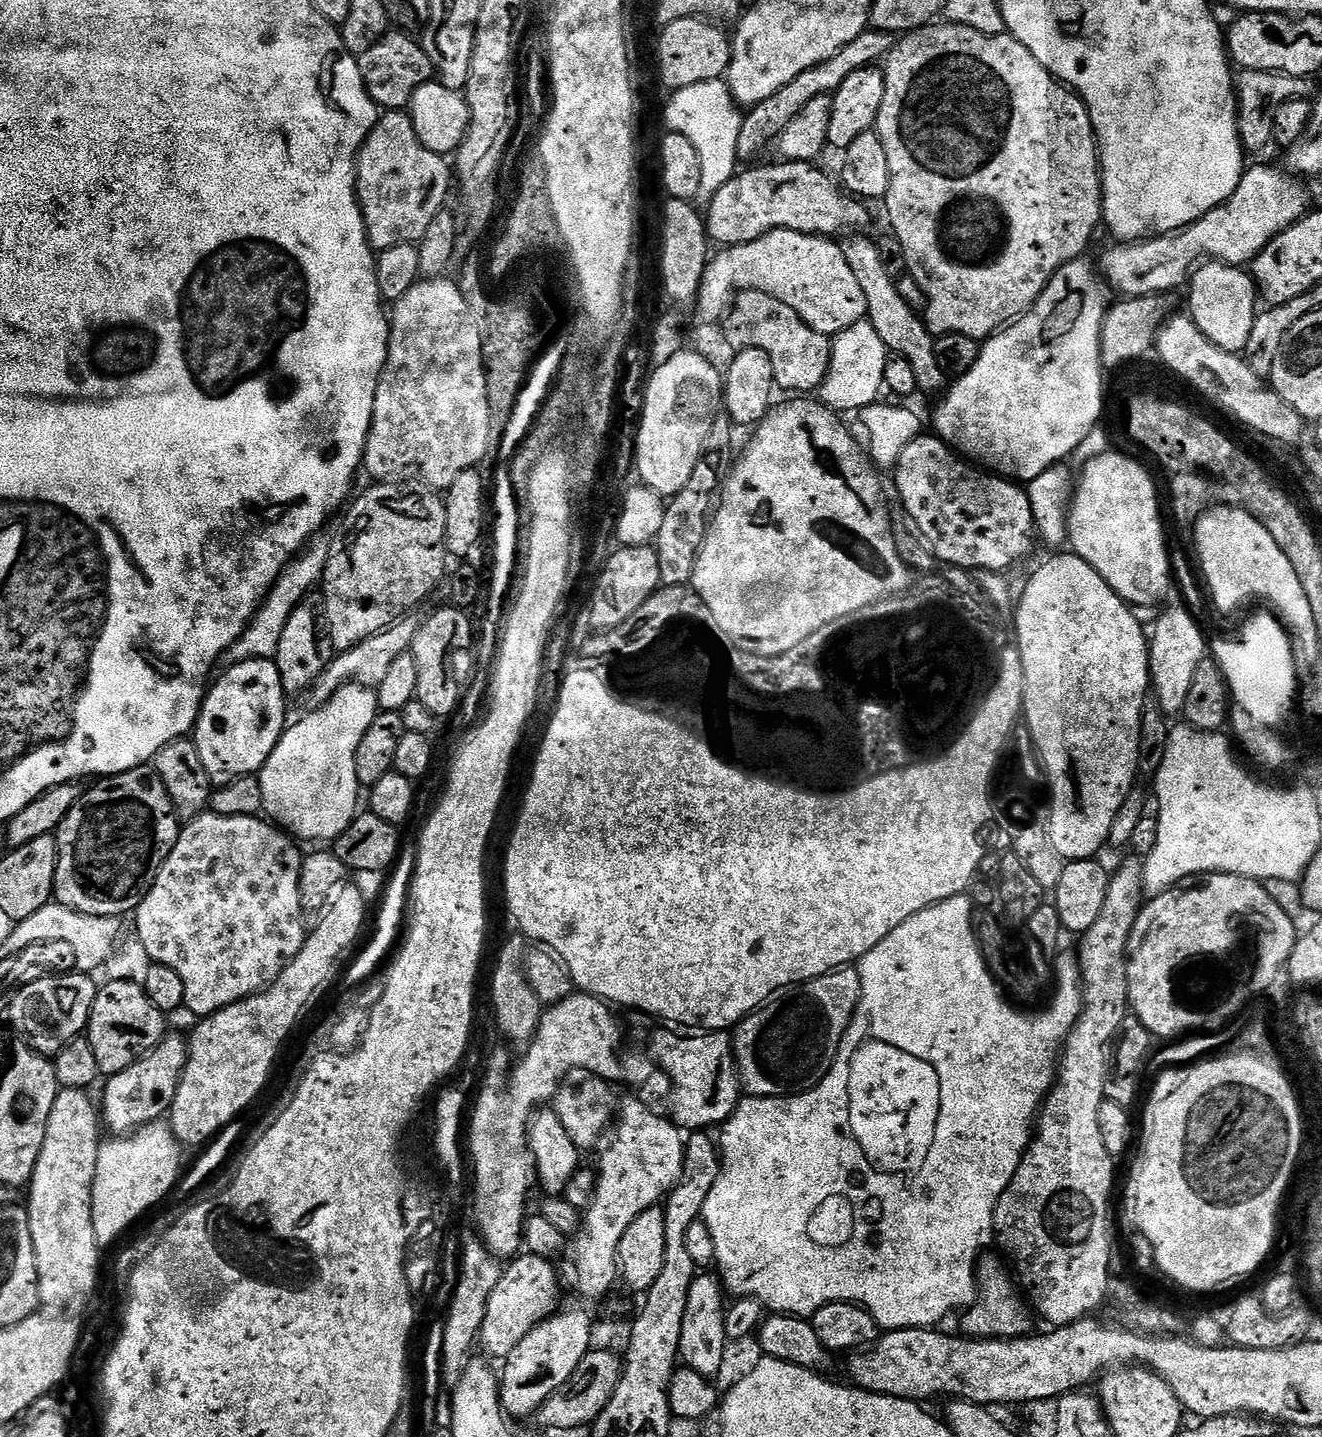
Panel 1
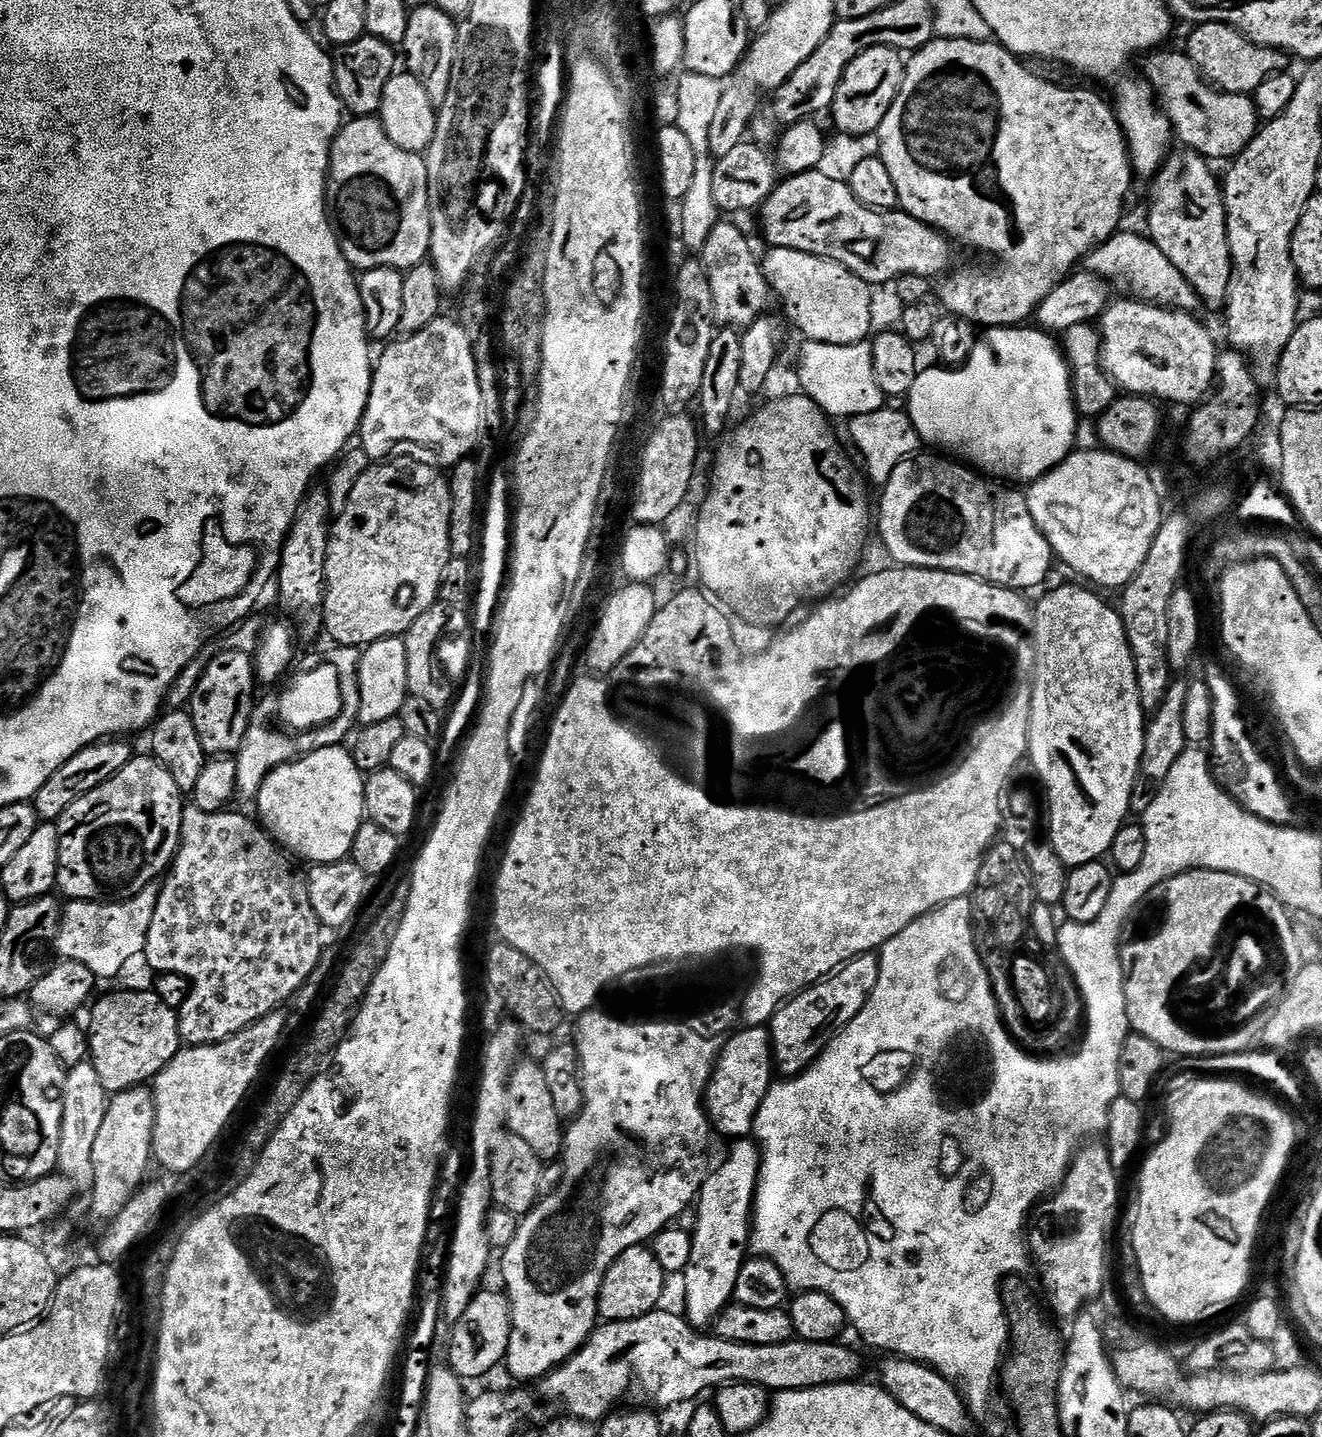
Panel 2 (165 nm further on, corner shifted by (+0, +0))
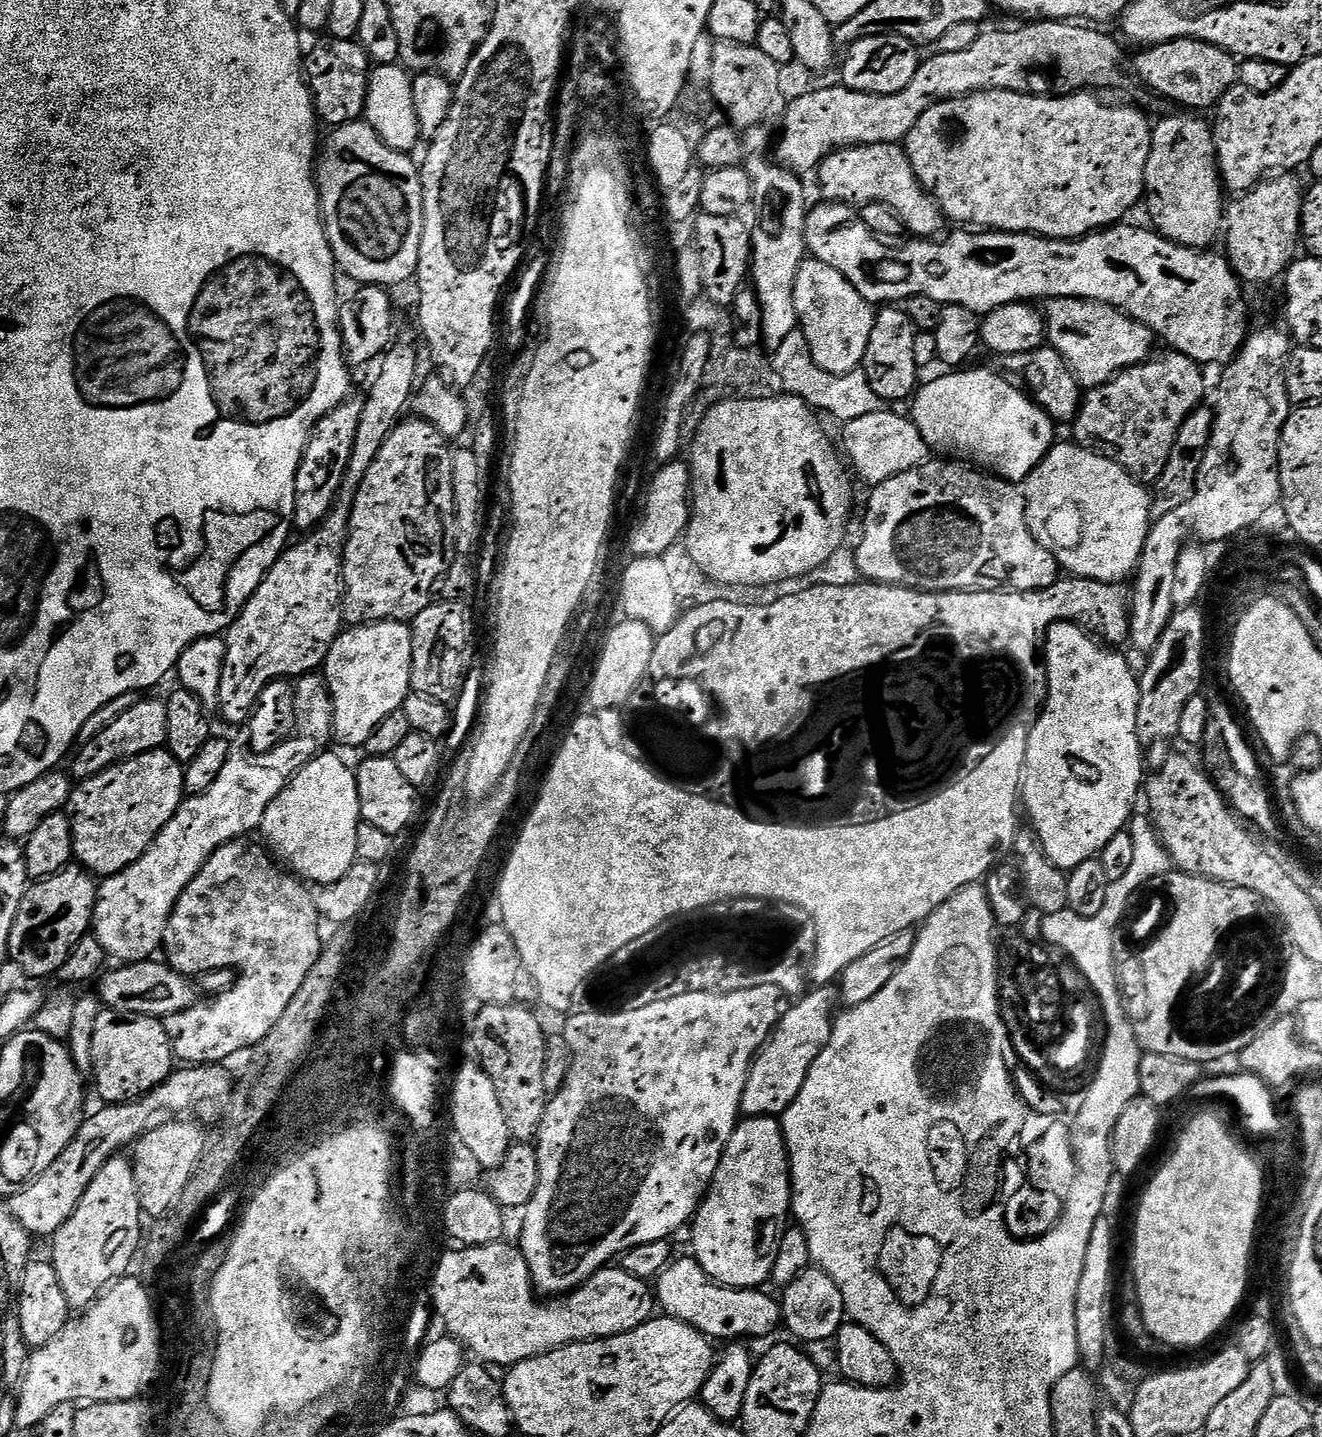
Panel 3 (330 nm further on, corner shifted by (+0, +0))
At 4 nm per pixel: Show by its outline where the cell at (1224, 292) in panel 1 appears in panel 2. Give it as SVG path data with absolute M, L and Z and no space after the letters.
M1191 150L1173 151L1164 167L1156 173L1152 184L1152 201L1148 204L1147 235L1156 243L1158 250L1178 266L1178 270L1190 282L1201 301L1212 308L1225 307L1232 281L1232 255L1228 241L1228 215L1224 209L1221 181L1212 173L1213 165Z

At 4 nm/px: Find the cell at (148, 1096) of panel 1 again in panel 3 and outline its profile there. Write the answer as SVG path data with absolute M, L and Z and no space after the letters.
M124 1154L112 1156L90 1182L86 1194L78 1202L74 1214L51 1237L52 1256L50 1263L58 1274L58 1282L62 1286L62 1294L66 1296L69 1309L83 1310L94 1303L96 1297L105 1288L116 1283L117 1280L129 1275L131 1266L138 1256L138 1249L142 1244L142 1226L140 1230L140 1191L136 1189L136 1169L133 1161L124 1157Z

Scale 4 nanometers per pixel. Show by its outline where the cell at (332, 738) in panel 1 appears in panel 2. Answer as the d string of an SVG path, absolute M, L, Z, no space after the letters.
M333 746L330 748L318 748L315 752L309 752L307 756L301 756L299 760L292 760L289 764L283 764L281 768L276 768L273 772L268 773L268 777L262 782L260 792L256 795L255 807L260 807L259 823L265 832L280 845L281 848L287 850L293 857L308 860L309 865L329 864L330 862L338 862L339 860L349 859L352 847L354 846L354 834L358 834L360 825L365 819L364 810L364 781L365 773L358 770L358 766L354 762L351 751L344 746Z

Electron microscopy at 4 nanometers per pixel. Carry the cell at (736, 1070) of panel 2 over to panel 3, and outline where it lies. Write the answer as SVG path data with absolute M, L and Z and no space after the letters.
M832 986L815 987L793 1004L796 1004L793 1008L788 1006L783 1009L783 1015L768 1037L768 1043L757 1052L752 1062L746 1088L740 1099L740 1110L745 1117L783 1117L794 1098L798 1098L806 1082L806 1074L810 1074L810 1066L814 1066L826 1042L830 1042L834 1013L838 1008L837 989Z

